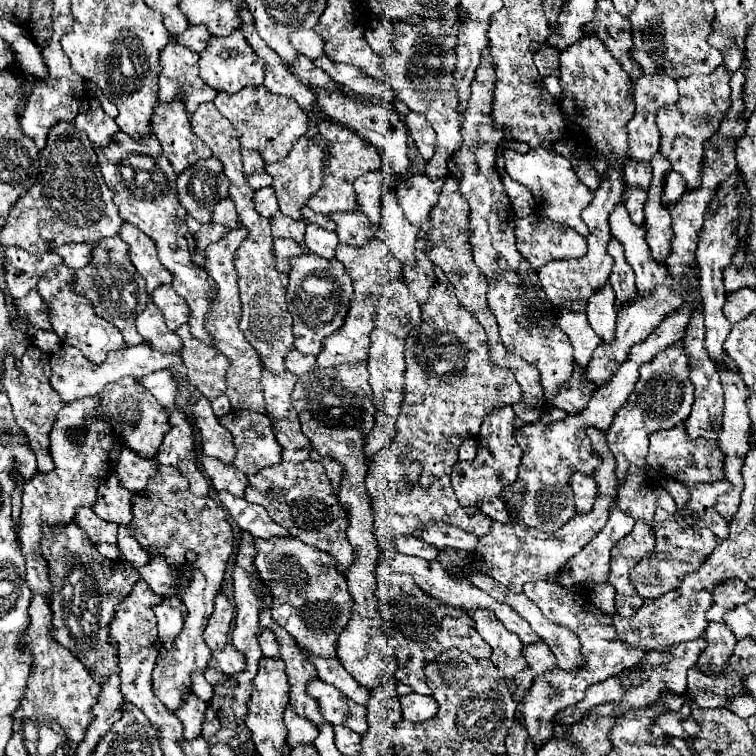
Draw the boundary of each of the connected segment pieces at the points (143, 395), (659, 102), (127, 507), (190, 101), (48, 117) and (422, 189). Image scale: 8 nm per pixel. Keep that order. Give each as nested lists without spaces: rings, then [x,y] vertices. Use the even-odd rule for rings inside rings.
[[[124,376],[112,384],[106,384],[102,392],[102,408],[104,416],[112,422],[114,434],[122,444],[132,448],[144,458],[152,458],[158,452],[158,446],[162,444],[164,434],[170,428],[168,412],[164,406],[158,404],[158,400],[140,384],[138,378]]]
[[[642,76],[636,82],[636,94],[634,94],[634,104],[636,112],[632,120],[628,120],[628,158],[632,160],[652,160],[652,156],[658,152],[660,144],[660,134],[656,128],[656,112],[660,106],[674,104],[678,100],[678,84],[670,76]]]
[[[112,472],[112,476],[106,476],[100,482],[98,500],[92,506],[92,510],[108,522],[130,524],[132,522],[132,496],[134,492],[128,492],[128,488],[120,484],[120,476]]]
[[[174,38],[160,50],[160,102],[170,102],[174,96],[182,94],[186,110],[192,114],[200,104],[214,100],[216,90],[208,88],[198,76],[198,58],[200,54],[176,44]]]
[[[48,40],[48,44],[42,50],[42,60],[48,68],[48,78],[46,80],[36,80],[32,86],[32,92],[28,96],[28,104],[20,116],[20,126],[26,136],[34,138],[36,146],[42,150],[46,144],[46,134],[48,130],[58,122],[58,120],[74,120],[78,114],[78,108],[84,98],[84,78],[78,72],[72,72],[68,56],[64,56],[60,42],[58,40]]]
[[[424,174],[408,176],[402,182],[398,182],[396,198],[400,208],[404,210],[404,216],[410,220],[410,224],[420,228],[428,220],[428,214],[438,200],[440,186],[442,186],[440,180],[432,182]]]

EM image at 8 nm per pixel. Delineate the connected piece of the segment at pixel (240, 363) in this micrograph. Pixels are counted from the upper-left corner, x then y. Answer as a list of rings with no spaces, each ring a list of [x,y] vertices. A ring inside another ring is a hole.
[[[240,224],[236,230],[226,234],[220,242],[208,246],[208,252],[206,252],[206,272],[216,282],[218,292],[216,292],[216,300],[212,304],[212,310],[208,314],[206,328],[212,332],[218,350],[230,362],[228,376],[226,376],[226,384],[228,384],[226,396],[228,396],[228,400],[232,404],[232,410],[236,410],[236,412],[240,412],[240,410],[256,410],[260,414],[266,414],[266,408],[264,408],[264,388],[260,384],[260,376],[264,372],[264,366],[260,364],[260,356],[256,354],[256,350],[250,346],[250,342],[244,338],[242,330],[238,328],[240,298],[238,298],[238,276],[234,272],[234,252],[236,252],[236,248],[240,246],[240,242],[244,238],[246,238],[246,228]]]

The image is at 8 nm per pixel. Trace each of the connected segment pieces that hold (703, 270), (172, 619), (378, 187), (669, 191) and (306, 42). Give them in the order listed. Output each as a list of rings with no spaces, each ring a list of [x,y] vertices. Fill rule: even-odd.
[[[732,174],[724,180],[722,184],[722,190],[720,190],[720,196],[722,196],[722,208],[718,210],[718,214],[714,216],[706,216],[704,218],[704,226],[700,230],[700,242],[698,242],[698,250],[696,250],[696,258],[698,258],[698,264],[700,264],[700,286],[702,286],[702,300],[704,300],[704,324],[706,324],[706,340],[704,340],[704,346],[710,354],[710,358],[716,362],[722,358],[724,354],[724,340],[726,336],[730,334],[730,328],[732,324],[728,324],[728,320],[724,320],[724,312],[722,312],[722,306],[724,306],[724,300],[726,300],[726,292],[724,292],[724,286],[722,286],[722,274],[724,274],[724,268],[730,264],[730,258],[738,246],[738,236],[736,236],[736,220],[738,220],[738,210],[736,210],[736,204],[738,204],[738,194],[732,190],[732,186],[736,184],[738,176]]]
[[[178,596],[164,598],[164,602],[156,608],[152,608],[156,618],[158,618],[158,636],[162,642],[172,642],[178,632],[184,628],[184,618],[188,610],[184,608],[182,600]]]
[[[382,170],[364,174],[360,178],[354,180],[354,188],[356,188],[356,200],[358,206],[362,208],[362,212],[370,218],[372,224],[380,224],[382,220],[382,204],[380,204],[380,194],[384,190],[386,184],[386,174]]]
[[[668,172],[666,182],[664,182],[664,208],[670,208],[670,204],[674,204],[684,192],[684,180],[678,172]]]
[[[304,28],[296,30],[290,36],[290,42],[300,54],[308,56],[310,60],[316,60],[316,58],[320,58],[324,54],[324,42],[314,30],[304,30]]]

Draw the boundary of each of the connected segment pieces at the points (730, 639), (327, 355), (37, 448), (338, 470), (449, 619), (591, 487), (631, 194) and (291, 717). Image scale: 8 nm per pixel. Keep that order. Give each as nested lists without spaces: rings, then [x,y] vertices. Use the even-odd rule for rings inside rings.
[[[708,624],[702,638],[706,640],[706,650],[700,654],[698,664],[702,668],[712,668],[712,670],[724,670],[726,660],[734,650],[736,636],[726,624]]]
[[[374,238],[370,244],[366,244],[362,248],[340,244],[336,248],[336,258],[344,264],[346,272],[350,274],[350,278],[354,282],[354,296],[350,300],[350,310],[346,314],[342,328],[338,328],[332,336],[328,336],[324,340],[322,352],[318,354],[318,366],[322,366],[322,368],[338,368],[340,364],[356,364],[356,362],[368,358],[370,334],[376,326],[376,304],[378,304],[378,296],[380,296],[382,276],[384,276],[384,280],[402,278],[402,264],[388,252],[384,242],[378,238]]]
[[[28,346],[26,354],[20,360],[20,368],[16,370],[12,356],[8,356],[4,360],[4,378],[2,384],[8,392],[10,404],[12,404],[12,412],[16,418],[16,424],[20,426],[20,430],[28,436],[30,440],[30,448],[34,450],[36,458],[38,458],[38,472],[52,472],[54,464],[48,452],[48,432],[52,430],[52,424],[56,422],[56,414],[60,412],[60,408],[64,408],[64,402],[60,400],[58,392],[50,386],[50,364],[48,364],[48,354],[42,352],[36,346]]]
[[[312,450],[312,456],[310,456],[310,458],[312,458],[312,460],[318,460],[318,462],[324,464],[326,474],[328,474],[328,478],[332,480],[332,486],[334,486],[334,490],[336,490],[336,494],[338,494],[338,482],[340,482],[340,476],[342,476],[342,466],[336,464],[336,460],[328,460],[328,458],[318,456],[314,450]]]
[[[380,564],[378,566],[378,612],[382,616],[382,628],[388,634],[388,646],[394,648],[398,670],[396,670],[396,680],[412,686],[414,692],[418,694],[432,694],[432,690],[426,684],[424,668],[428,662],[436,660],[442,652],[448,648],[458,648],[464,650],[476,658],[488,658],[490,648],[480,640],[480,634],[476,628],[472,628],[472,620],[468,620],[468,614],[458,612],[450,608],[448,604],[438,602],[436,598],[424,594],[418,590],[414,580],[406,574],[396,574],[388,566]],[[386,582],[386,584],[384,584]]]
[[[572,474],[572,490],[574,490],[574,506],[578,512],[592,512],[592,504],[596,502],[596,480],[586,474]]]
[[[626,188],[626,200],[624,206],[628,210],[628,214],[632,216],[632,222],[636,226],[644,226],[644,200],[646,200],[646,192],[640,188]]]
[[[290,706],[284,712],[284,722],[288,728],[288,746],[296,748],[300,744],[312,744],[312,740],[316,740],[316,732],[318,728],[314,724],[310,724],[310,720],[304,720],[302,716],[298,716]]]

